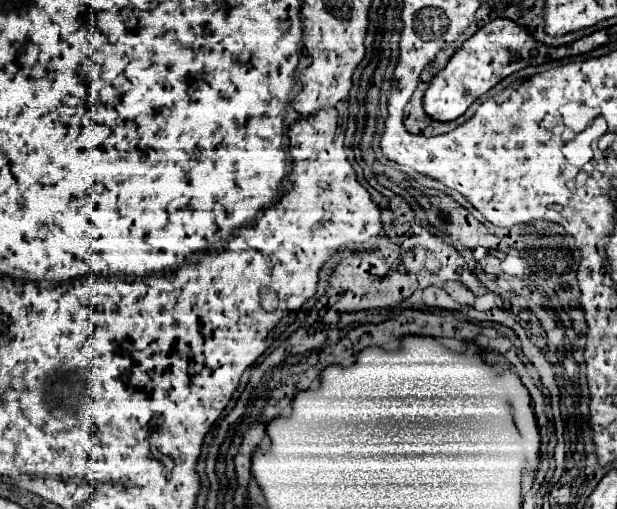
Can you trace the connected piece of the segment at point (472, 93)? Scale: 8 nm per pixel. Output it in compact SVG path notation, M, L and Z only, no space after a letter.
M495 18L493 22L485 24L477 34L473 34L467 42L461 44L461 48L453 54L453 58L447 62L447 66L431 80L431 84L423 96L425 112L439 122L455 120L479 96L483 96L487 90L491 90L505 76L509 76L525 66L531 66L531 64L543 64L547 60L575 56L575 54L583 54L583 52L595 48L595 40L589 42L587 38L577 40L573 46L559 46L559 48L551 48L545 44L541 46L533 38L533 34L527 30L529 28L525 28L513 20L507 20L507 18Z

